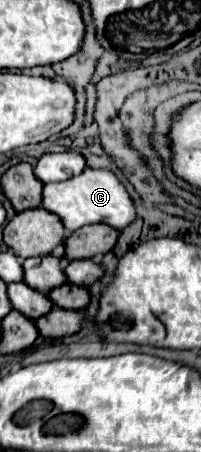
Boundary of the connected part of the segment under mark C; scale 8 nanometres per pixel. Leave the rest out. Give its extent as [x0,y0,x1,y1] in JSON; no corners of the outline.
[42,169,136,233]

